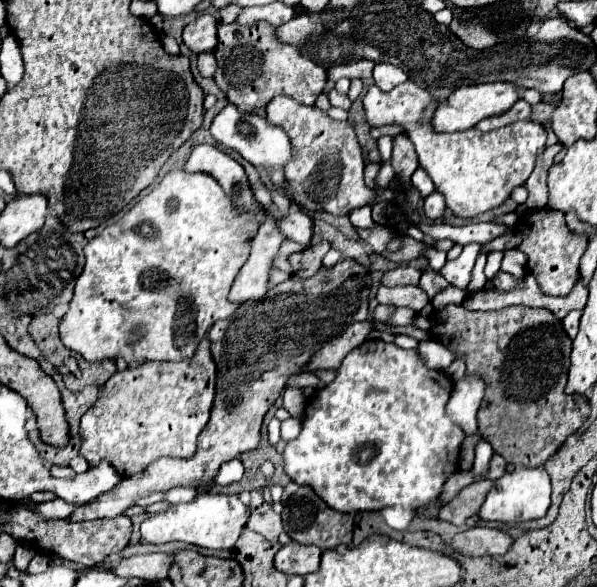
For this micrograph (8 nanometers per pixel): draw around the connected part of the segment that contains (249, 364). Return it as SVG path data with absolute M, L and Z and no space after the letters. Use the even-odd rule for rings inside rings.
M342 258L334 268L320 270L316 276L308 280L290 278L266 292L262 300L250 300L242 304L230 318L216 322L210 332L210 352L212 360L216 364L216 396L210 412L210 420L206 428L198 436L198 452L192 458L158 458L148 468L144 468L140 474L124 478L118 488L98 496L86 506L78 506L70 520L98 520L98 518L116 518L126 512L126 508L134 506L134 502L142 496L150 496L154 492L166 492L176 486L190 486L198 488L200 484L206 486L212 482L212 478L218 474L218 468L222 462L228 462L232 458L238 458L242 452L254 450L260 440L260 426L264 420L264 414L270 410L270 406L276 402L276 398L282 394L286 380L296 374L314 354L314 346L322 346L334 336L338 336L342 330L346 330L350 324L358 322L358 316L368 316L368 274L362 264L358 264L352 258ZM328 312L338 312L338 316L328 316Z

